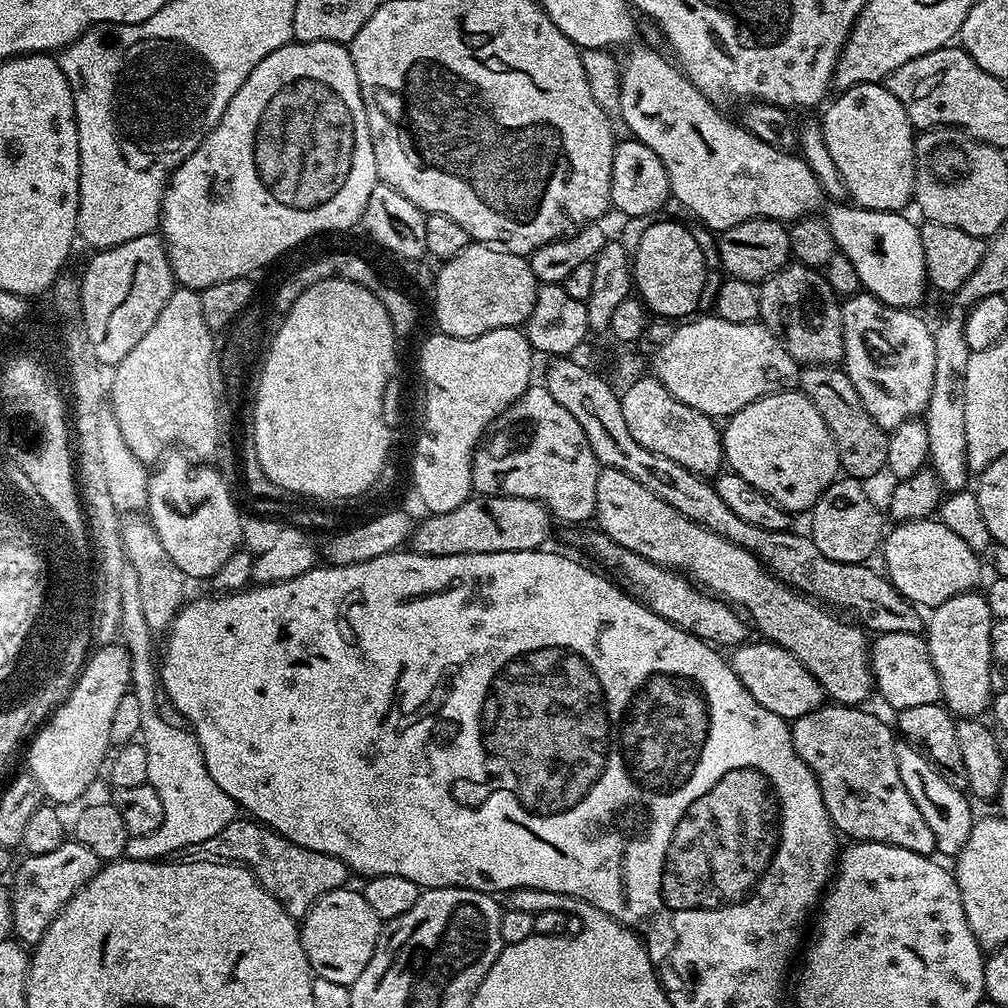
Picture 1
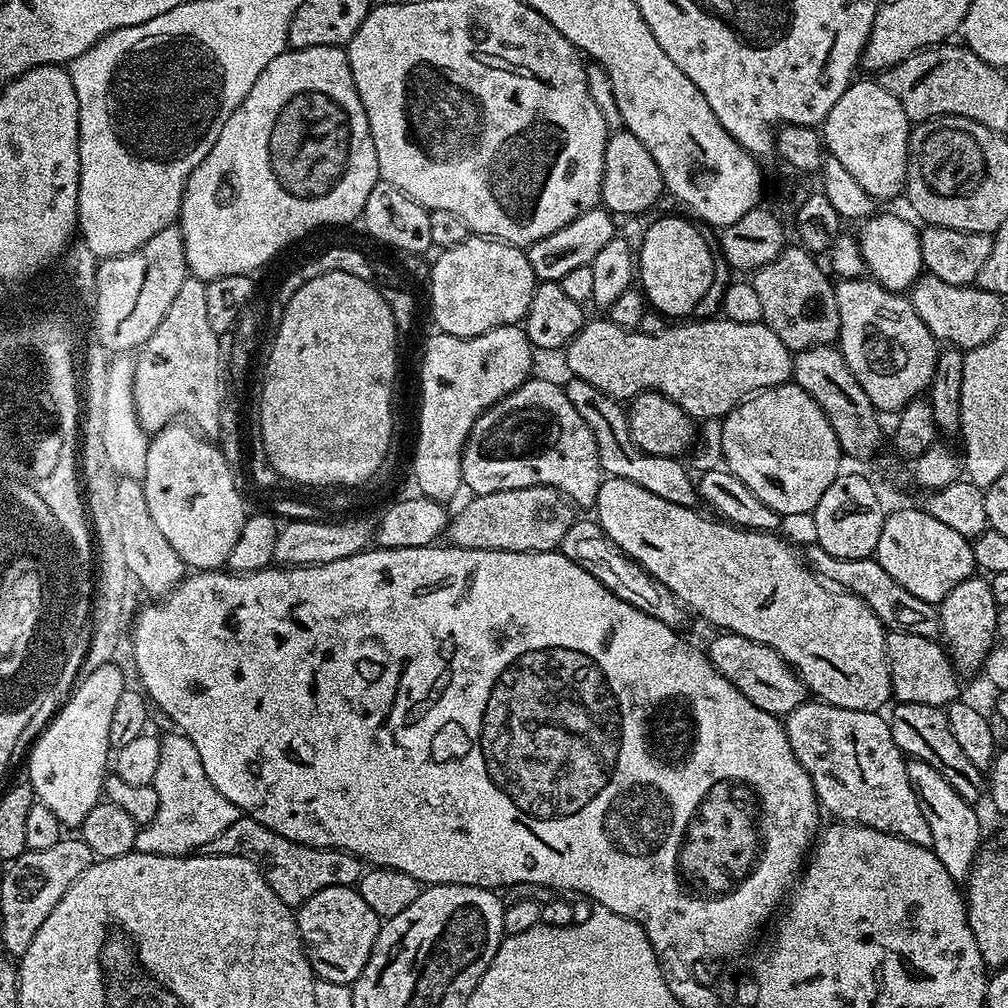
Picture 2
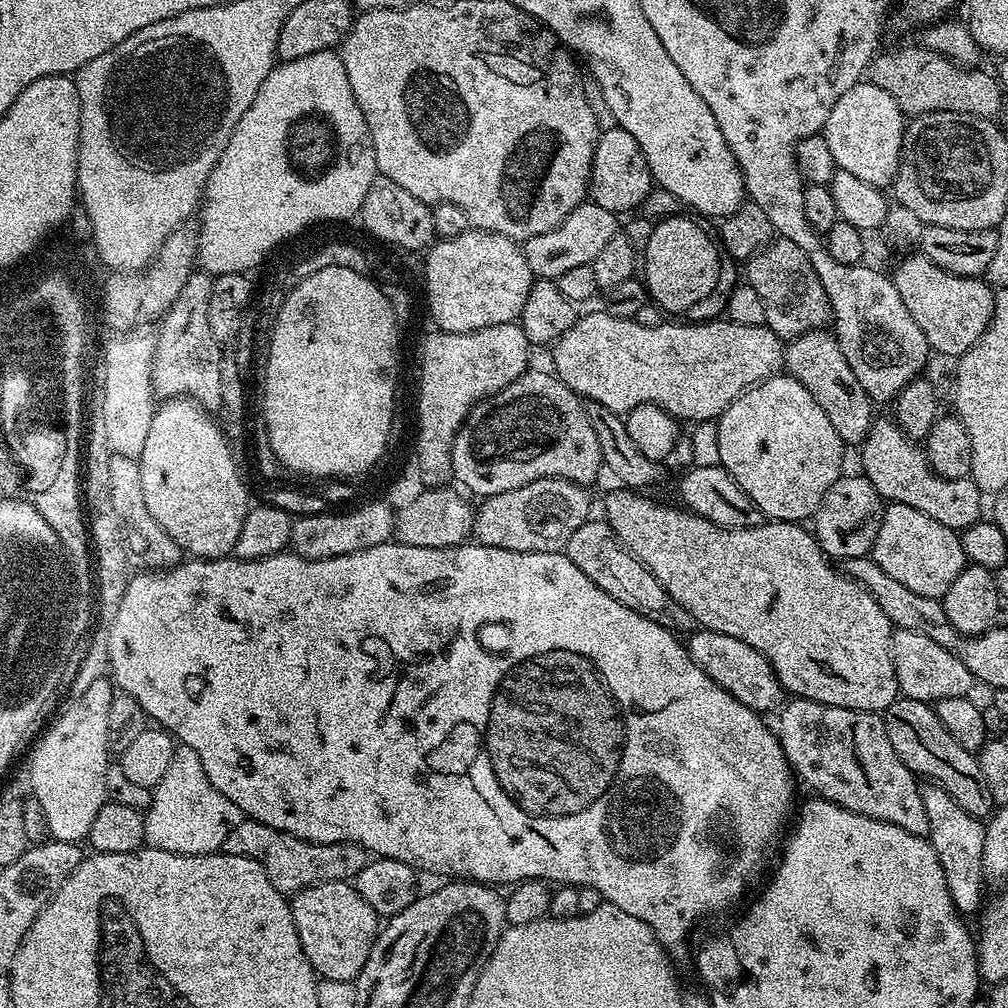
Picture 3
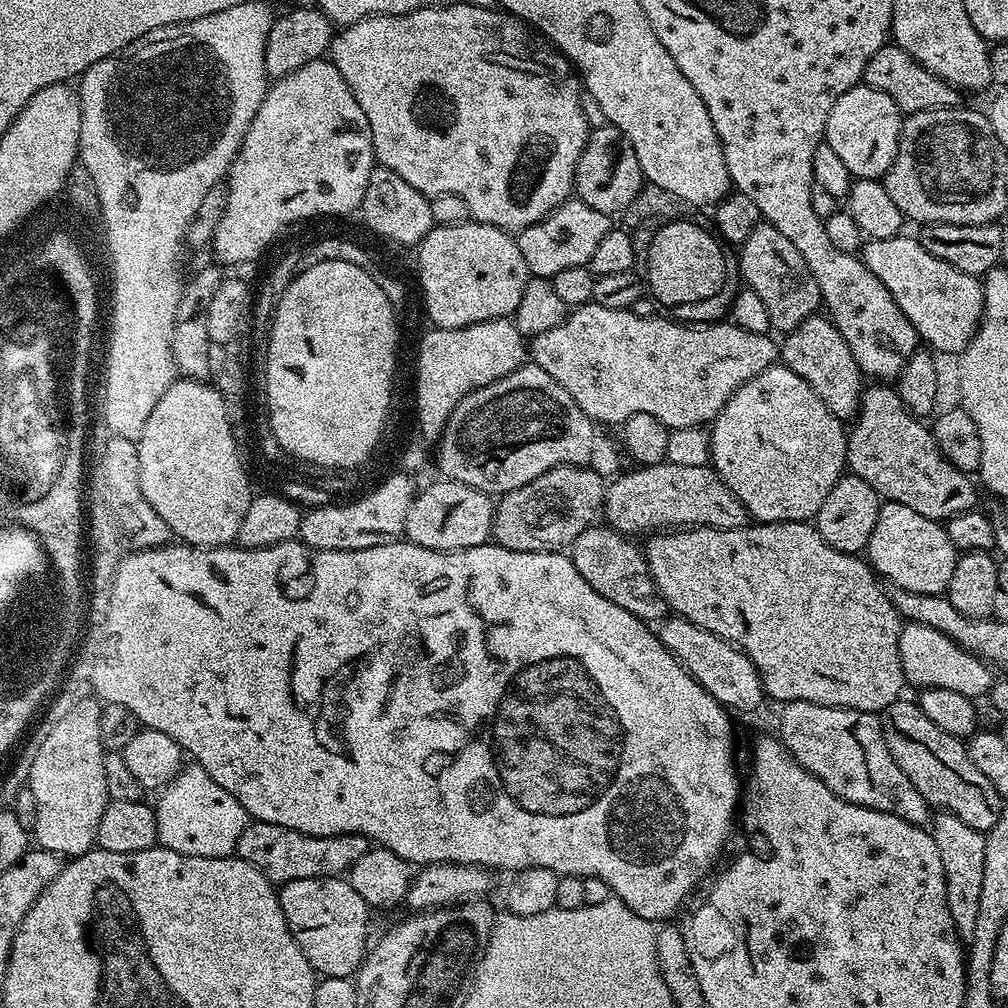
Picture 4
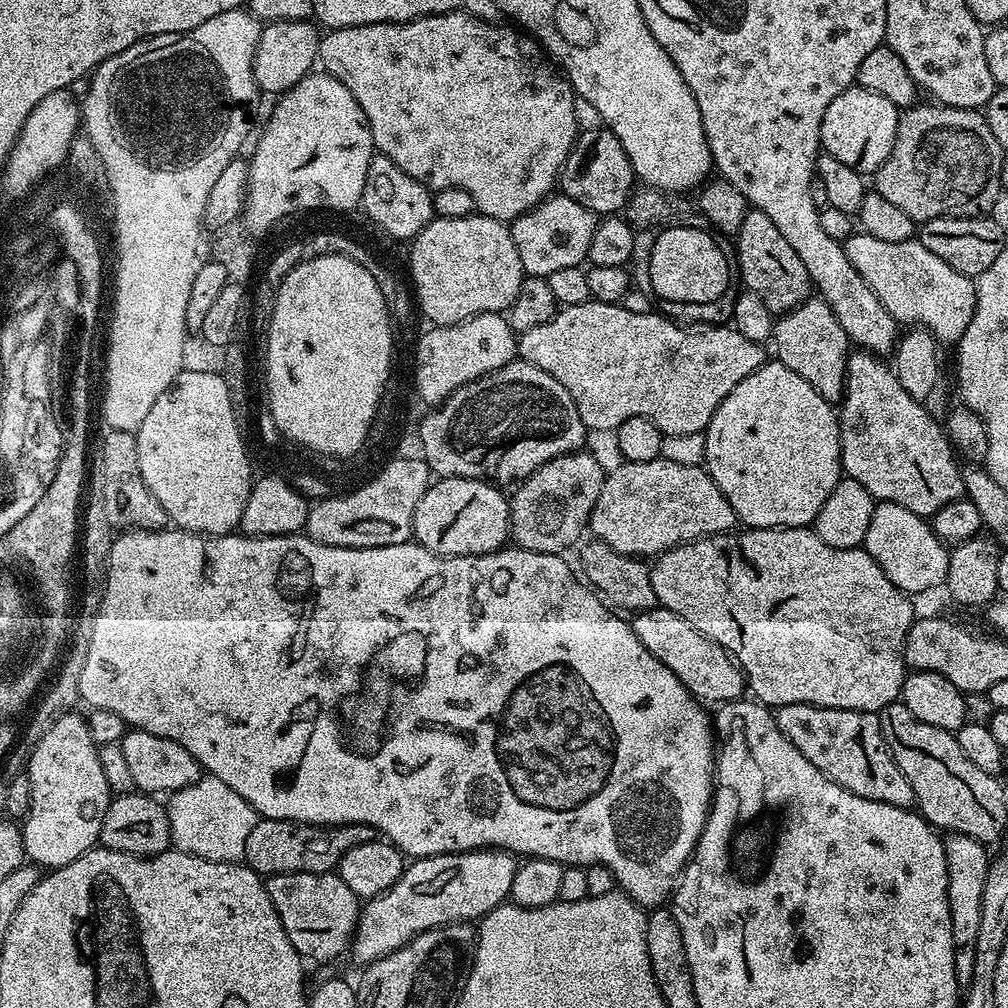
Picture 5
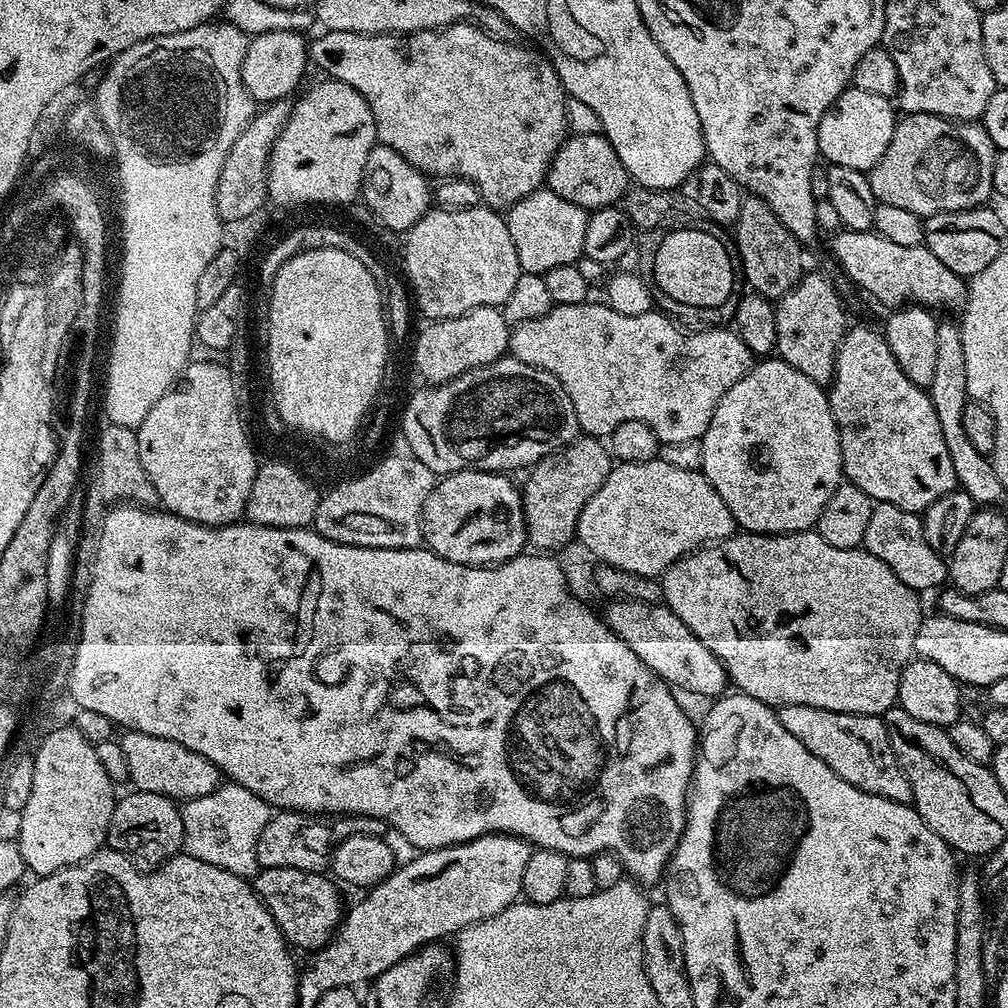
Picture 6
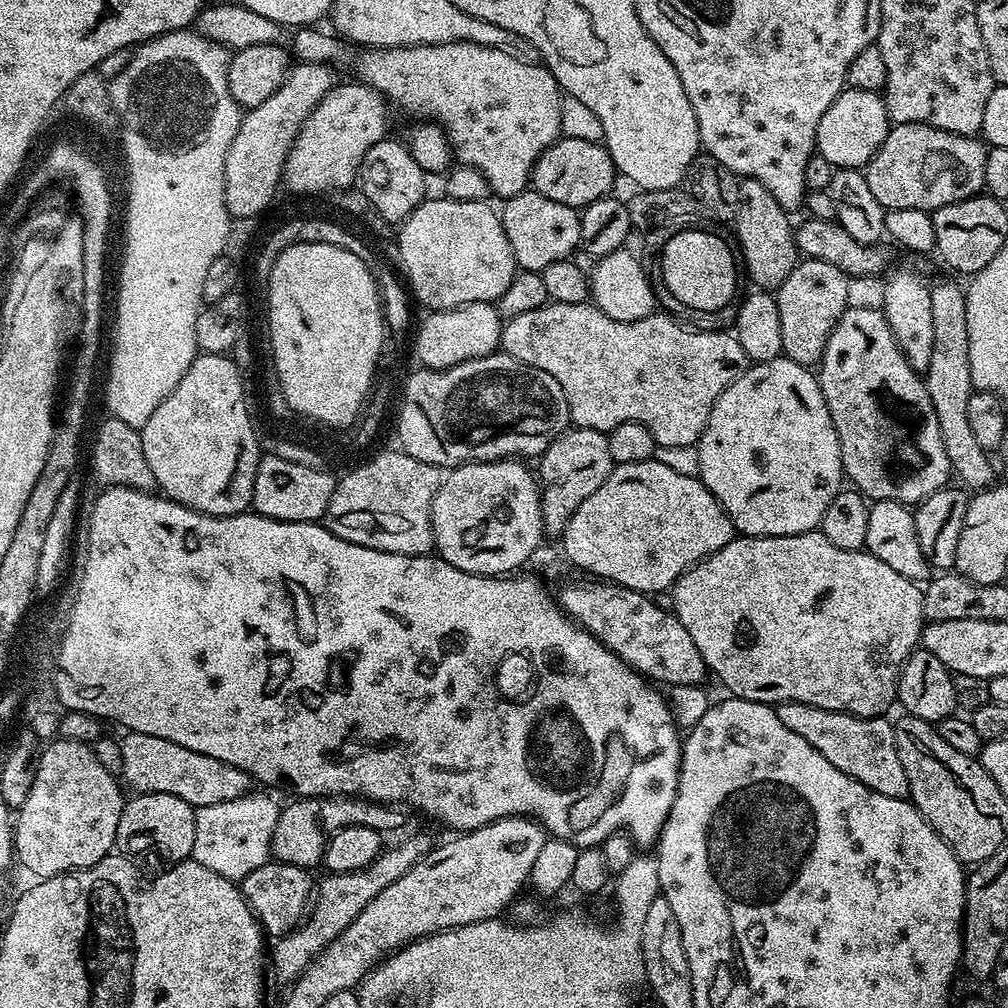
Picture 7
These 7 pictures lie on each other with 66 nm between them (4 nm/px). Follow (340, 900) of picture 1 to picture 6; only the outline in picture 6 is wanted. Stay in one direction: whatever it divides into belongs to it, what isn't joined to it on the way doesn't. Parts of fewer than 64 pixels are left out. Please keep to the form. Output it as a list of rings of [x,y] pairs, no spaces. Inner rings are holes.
[[[260,868],[254,877],[254,887],[289,945],[315,950],[324,947],[335,936],[342,919],[341,889],[324,872]]]

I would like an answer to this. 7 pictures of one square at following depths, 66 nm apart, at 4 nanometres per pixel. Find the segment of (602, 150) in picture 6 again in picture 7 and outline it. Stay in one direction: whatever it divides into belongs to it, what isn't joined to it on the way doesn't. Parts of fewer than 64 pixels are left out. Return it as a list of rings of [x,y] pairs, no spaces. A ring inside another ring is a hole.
[[[564,136],[555,140],[536,159],[530,184],[535,192],[546,198],[554,198],[554,202],[562,202],[562,206],[582,210],[590,202],[609,195],[616,180],[618,181],[616,167],[603,143]]]

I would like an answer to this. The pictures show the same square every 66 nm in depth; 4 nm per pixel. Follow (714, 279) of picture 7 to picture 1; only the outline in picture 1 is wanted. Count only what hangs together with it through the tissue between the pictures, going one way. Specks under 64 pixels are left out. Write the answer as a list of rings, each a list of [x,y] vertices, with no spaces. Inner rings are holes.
[[[659,220],[649,223],[640,236],[638,250],[632,256],[634,288],[649,313],[657,317],[688,318],[697,311],[695,308],[704,296],[708,260],[704,257],[703,246],[686,225],[675,224],[672,220]]]

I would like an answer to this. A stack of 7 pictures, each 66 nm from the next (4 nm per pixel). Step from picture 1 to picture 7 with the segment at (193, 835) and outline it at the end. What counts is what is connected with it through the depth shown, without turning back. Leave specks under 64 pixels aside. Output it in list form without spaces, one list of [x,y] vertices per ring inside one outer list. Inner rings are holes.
[[[249,794],[228,802],[214,802],[214,806],[196,809],[191,859],[206,866],[206,870],[214,870],[214,874],[222,874],[222,878],[237,882],[244,880],[250,870],[258,870],[258,866],[269,863],[281,805],[275,804],[268,796],[256,795]]]

